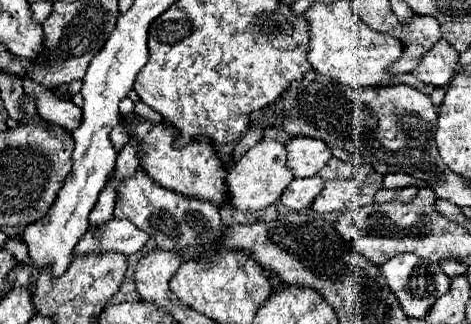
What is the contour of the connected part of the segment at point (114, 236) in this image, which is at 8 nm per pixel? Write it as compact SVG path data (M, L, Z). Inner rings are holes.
M110 219L98 231L88 231L78 243L78 247L74 249L74 253L78 255L78 253L90 253L90 251L118 251L124 255L132 255L132 253L138 253L148 239L150 235L138 229L132 221Z

